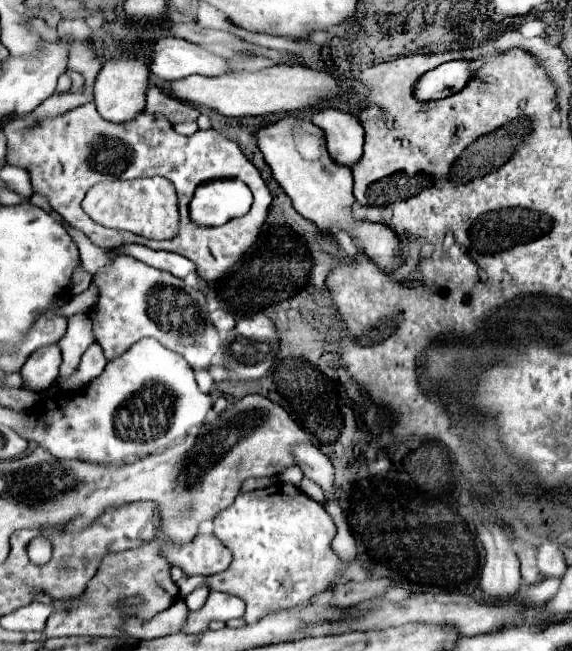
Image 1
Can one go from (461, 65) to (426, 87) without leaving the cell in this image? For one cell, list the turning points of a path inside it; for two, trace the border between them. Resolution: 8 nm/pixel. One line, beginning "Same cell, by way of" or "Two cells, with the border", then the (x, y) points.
Same cell, by way of (443, 75)

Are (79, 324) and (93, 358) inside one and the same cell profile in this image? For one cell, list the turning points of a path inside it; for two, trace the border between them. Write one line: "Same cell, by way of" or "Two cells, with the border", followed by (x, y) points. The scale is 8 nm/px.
Two cells, with the border (60, 379), (68, 378), (77, 372), (85, 350), (93, 342), (96, 342)

